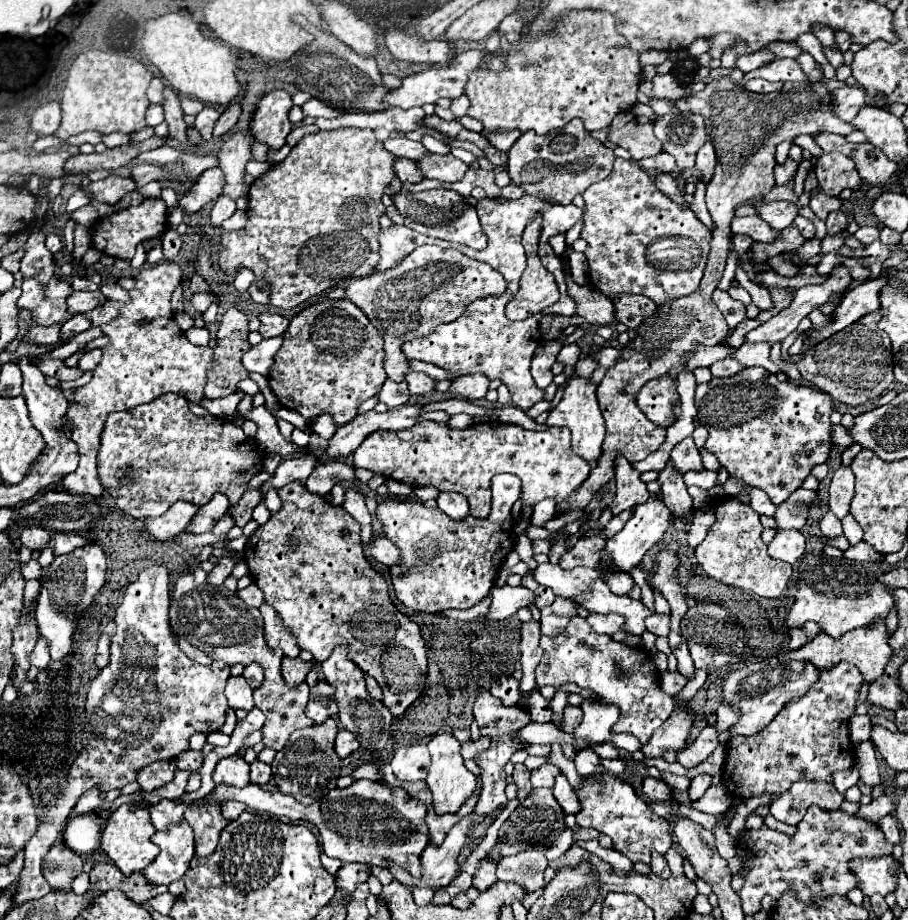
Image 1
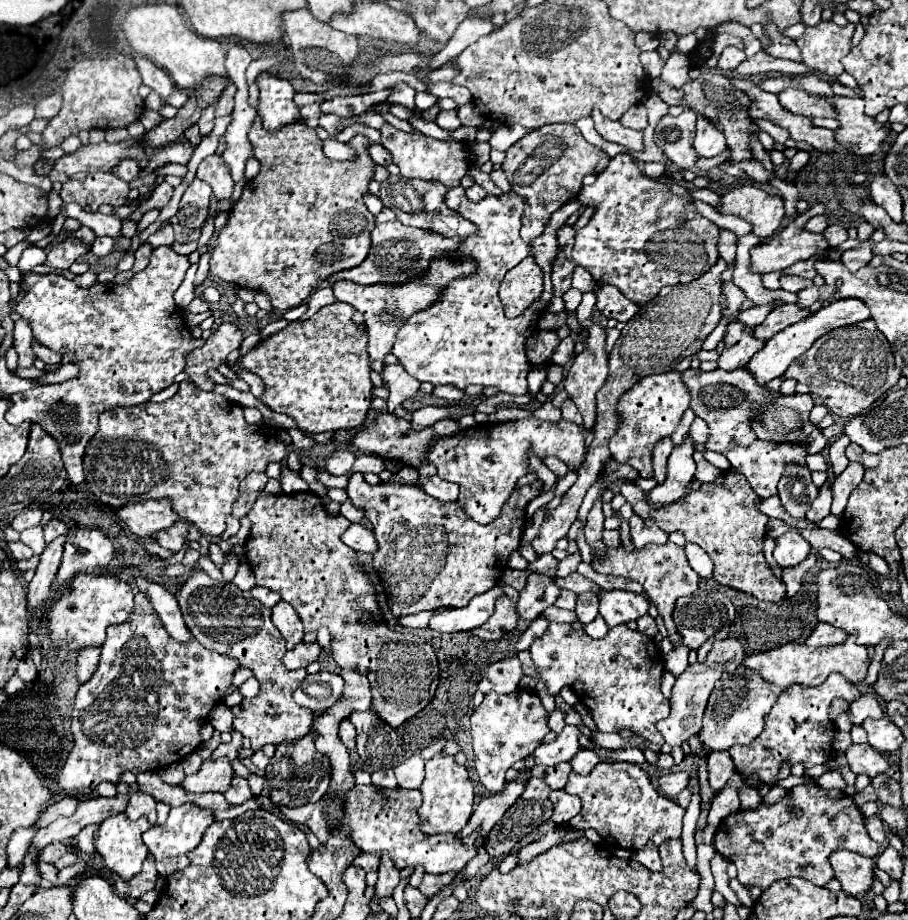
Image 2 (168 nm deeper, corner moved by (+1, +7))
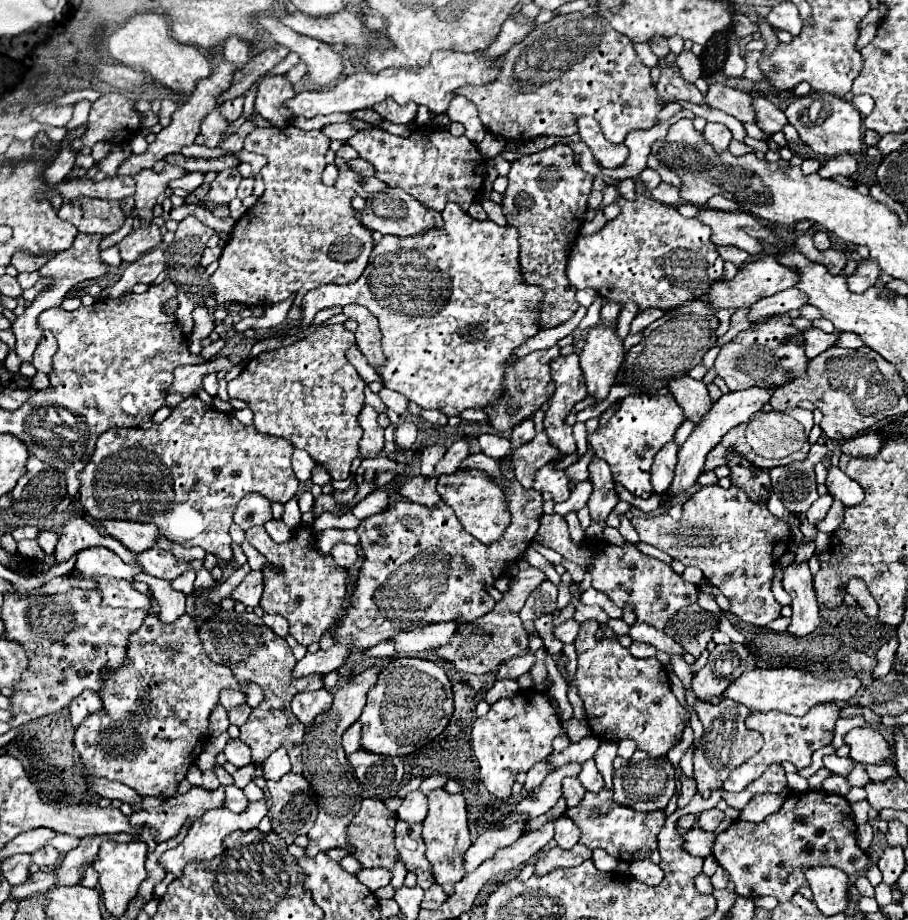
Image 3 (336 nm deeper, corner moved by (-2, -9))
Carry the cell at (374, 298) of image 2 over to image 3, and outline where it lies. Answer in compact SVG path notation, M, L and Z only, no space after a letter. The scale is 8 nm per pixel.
M358 304L344 306L344 314L358 322L356 346L368 358L370 366L376 368L376 366L384 364L384 356L382 356L382 350L380 350L380 336L382 334L380 334L380 328L378 328L378 320L366 308L362 308Z

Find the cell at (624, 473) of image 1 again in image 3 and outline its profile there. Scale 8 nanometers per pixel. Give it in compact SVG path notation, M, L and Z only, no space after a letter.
M718 484L704 486L682 506L682 510L684 514L680 522L672 520L668 514L658 514L650 518L648 516L632 518L632 526L636 528L640 542L670 554L672 560L678 560L684 566L694 566L702 570L704 578L710 580L716 588L720 588L720 592L730 600L730 606L732 606L730 612L736 614L742 622L748 622L754 626L766 626L768 622L776 620L780 616L782 606L776 602L770 590L770 584L774 576L774 564L788 552L788 546L790 546L790 540L792 540L790 524L770 514L764 504L754 504L746 496L746 492L742 492L742 488L734 484L728 490L724 490Z

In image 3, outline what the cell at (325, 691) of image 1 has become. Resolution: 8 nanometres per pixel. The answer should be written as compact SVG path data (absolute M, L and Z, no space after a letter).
M328 690L300 692L292 698L292 712L302 724L310 724L318 714L330 708L330 704L332 704L332 694Z

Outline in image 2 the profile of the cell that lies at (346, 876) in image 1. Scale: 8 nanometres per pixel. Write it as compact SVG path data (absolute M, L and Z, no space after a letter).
M363 852L359 858L353 860L355 866L361 866L365 872L371 872L371 870L377 870L379 868L379 856L377 854L367 854Z

